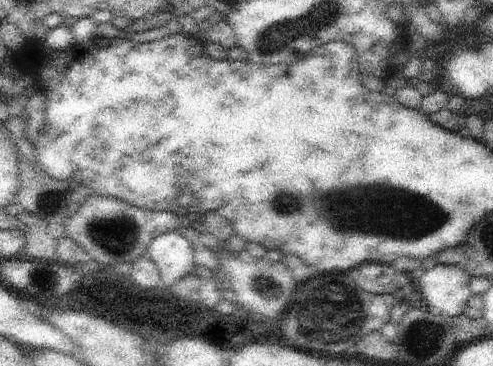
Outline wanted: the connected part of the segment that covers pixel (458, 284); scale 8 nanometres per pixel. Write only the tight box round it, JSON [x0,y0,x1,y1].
[416,265,472,319]

